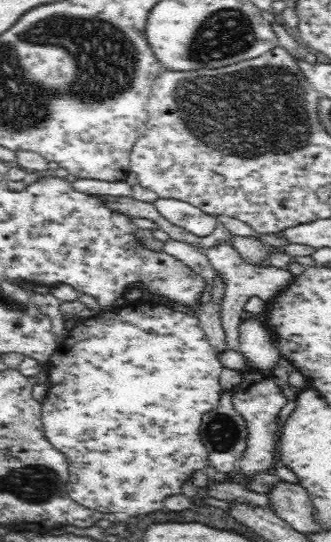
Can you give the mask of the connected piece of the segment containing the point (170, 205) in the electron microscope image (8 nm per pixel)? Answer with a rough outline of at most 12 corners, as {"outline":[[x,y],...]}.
{"outline":[[159,198],[163,218],[200,237],[211,236],[217,217],[188,202]]}

